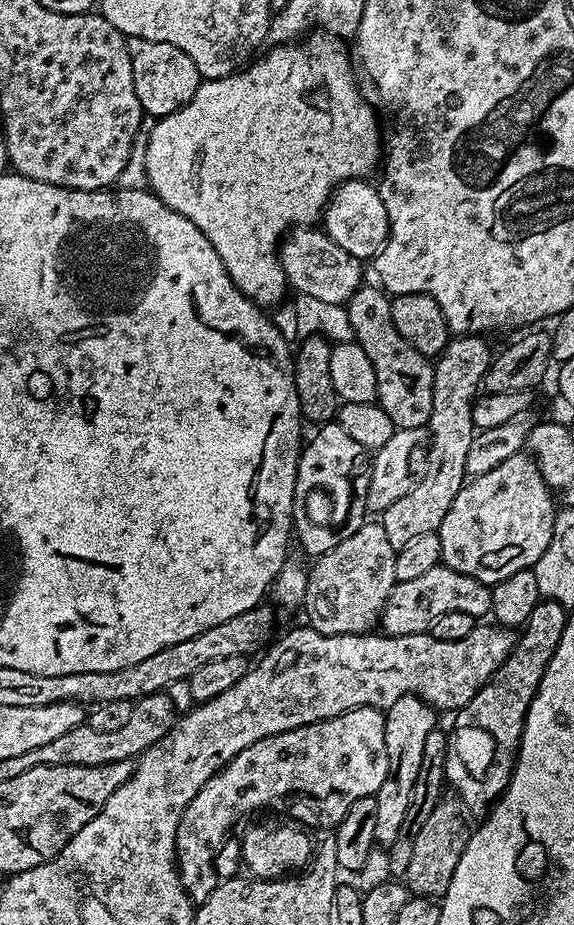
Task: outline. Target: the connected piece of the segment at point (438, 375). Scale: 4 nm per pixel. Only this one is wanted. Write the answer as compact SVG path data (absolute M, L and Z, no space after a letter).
M483 335L456 336L449 339L442 355L435 361L434 410L426 425L431 440L430 456L434 463L420 479L418 486L410 490L410 494L398 498L394 506L382 513L386 538L390 538L392 548L399 550L413 538L439 532L442 518L446 518L446 510L450 510L454 498L458 498L458 490L465 486L468 476L466 456L474 435L472 401L481 391L494 355L493 349L488 349L484 340L487 339Z

